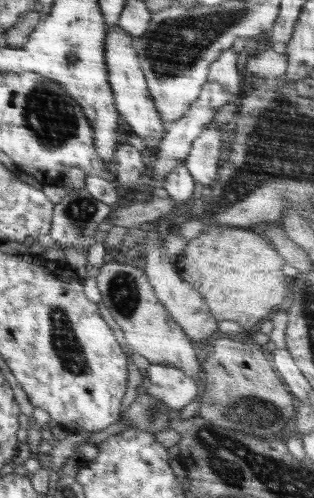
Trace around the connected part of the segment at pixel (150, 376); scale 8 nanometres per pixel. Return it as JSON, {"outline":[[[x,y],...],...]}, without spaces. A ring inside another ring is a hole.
{"outline":[[[152,364],[144,371],[142,389],[172,410],[181,410],[197,397],[197,382],[190,375],[163,364]]]}

